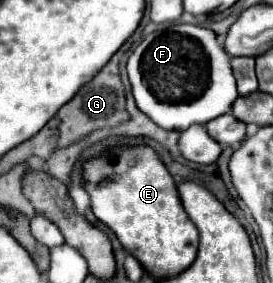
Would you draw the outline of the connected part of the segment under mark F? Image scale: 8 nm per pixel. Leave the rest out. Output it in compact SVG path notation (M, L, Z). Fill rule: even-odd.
M170 25L162 31L150 33L130 55L126 69L138 109L162 129L184 131L196 123L206 125L208 121L230 113L238 97L230 55L224 51L222 45L218 45L216 33L200 25Z

